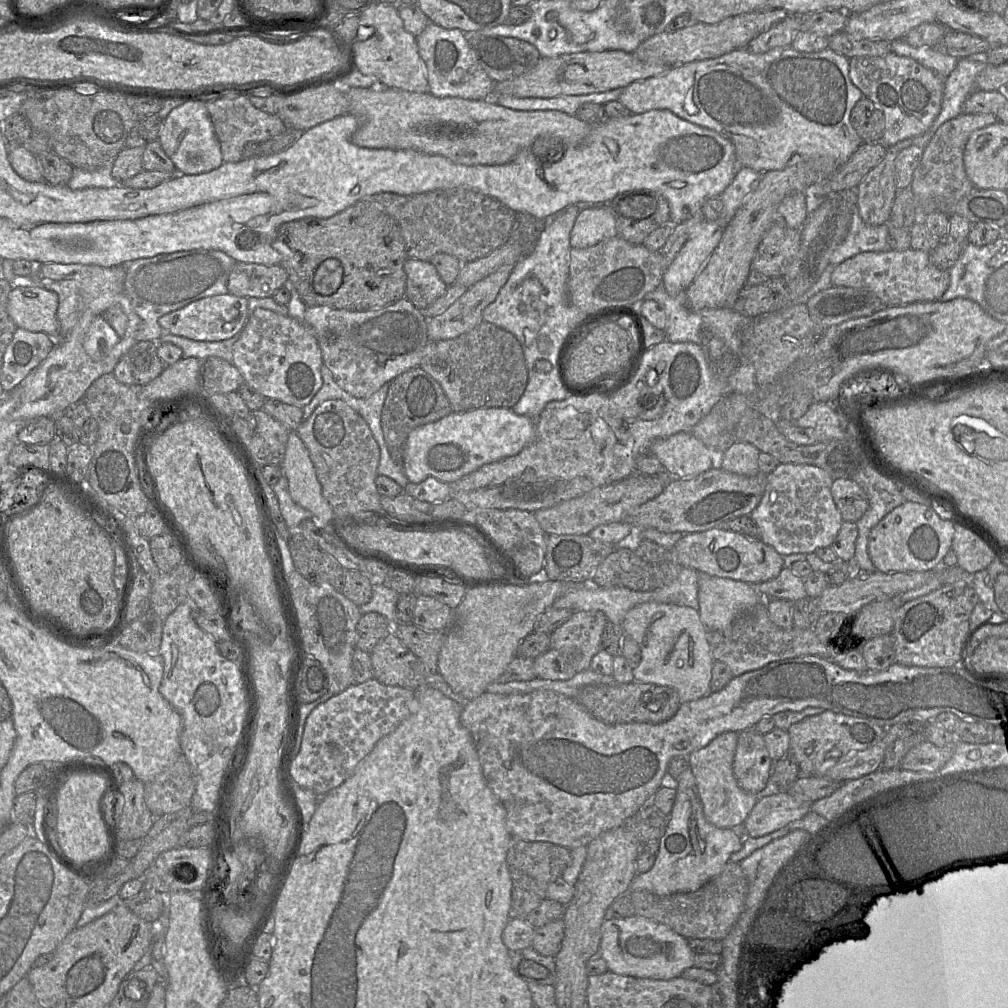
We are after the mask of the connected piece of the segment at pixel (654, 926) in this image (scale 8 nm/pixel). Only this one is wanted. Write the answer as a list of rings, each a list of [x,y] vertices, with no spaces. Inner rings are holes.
[[[637,915],[605,920],[598,954],[605,960],[610,972],[655,980],[680,977],[684,970],[695,967],[696,955],[687,939],[669,926]]]

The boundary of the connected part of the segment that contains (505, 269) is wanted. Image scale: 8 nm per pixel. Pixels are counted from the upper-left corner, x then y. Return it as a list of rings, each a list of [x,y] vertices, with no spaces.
[[[504,265],[486,278],[478,281],[460,296],[449,308],[441,314],[427,320],[427,337],[429,341],[440,341],[457,338],[483,321],[483,310],[497,297],[501,288],[507,282],[514,265]]]

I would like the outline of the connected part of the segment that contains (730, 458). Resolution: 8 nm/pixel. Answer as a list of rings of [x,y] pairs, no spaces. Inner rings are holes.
[[[734,442],[723,451],[720,468],[739,475],[755,476],[760,472],[759,453],[760,451],[751,443]]]

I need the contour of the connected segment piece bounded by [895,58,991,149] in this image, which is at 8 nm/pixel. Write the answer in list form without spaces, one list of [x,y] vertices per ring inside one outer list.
[[[959,59],[955,69],[944,79],[944,91],[941,110],[931,127],[922,135],[898,142],[895,149],[909,146],[925,147],[936,130],[946,121],[964,113],[966,99],[978,89],[976,78],[988,63]]]

